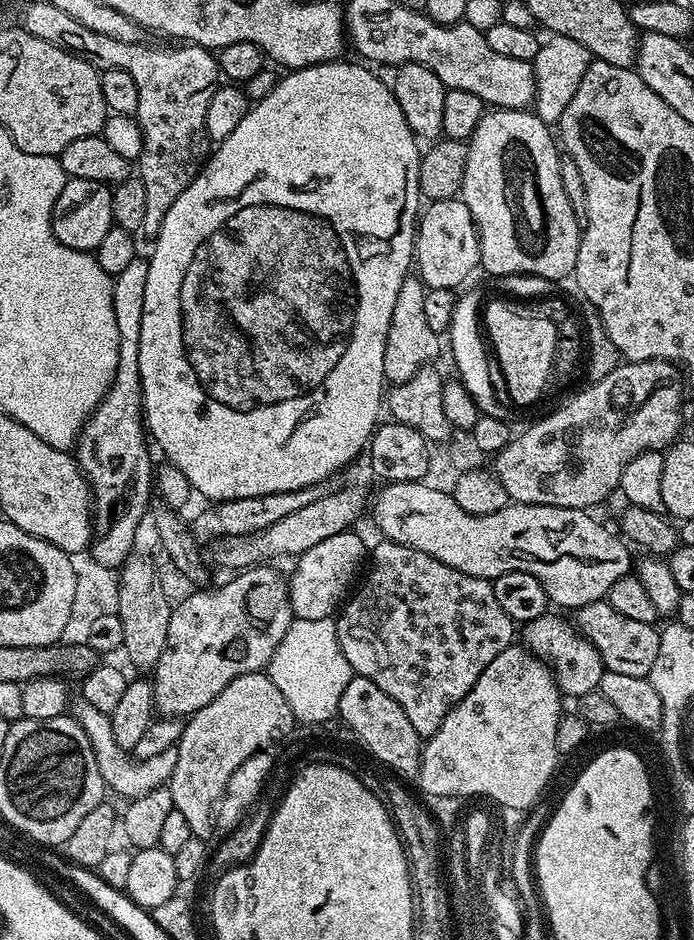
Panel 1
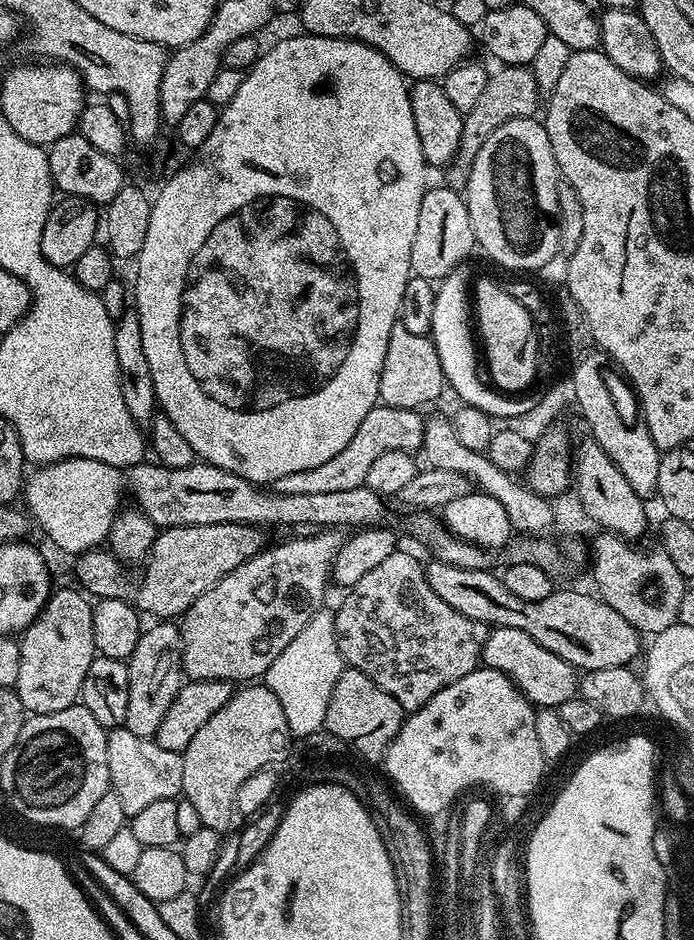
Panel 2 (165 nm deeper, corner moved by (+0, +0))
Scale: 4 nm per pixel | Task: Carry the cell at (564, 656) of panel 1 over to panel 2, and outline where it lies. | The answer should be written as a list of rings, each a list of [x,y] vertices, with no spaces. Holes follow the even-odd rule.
[[[492,628],[484,643],[482,664],[509,676],[520,687],[521,694],[537,709],[559,708],[562,702],[578,692],[577,669],[570,662],[558,658],[558,654],[550,654],[546,646],[538,646],[538,642],[534,642],[534,638],[523,630]]]

